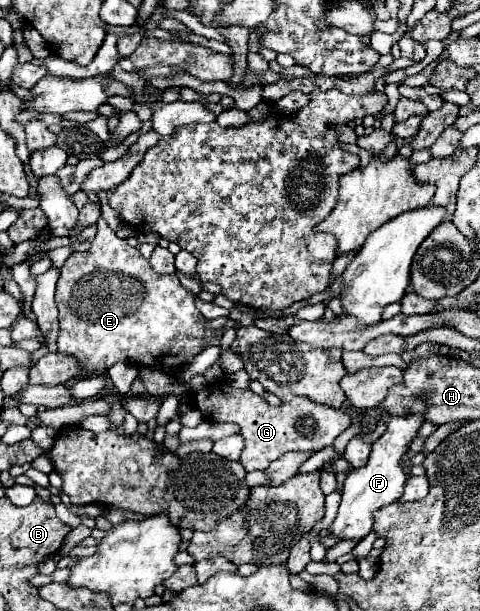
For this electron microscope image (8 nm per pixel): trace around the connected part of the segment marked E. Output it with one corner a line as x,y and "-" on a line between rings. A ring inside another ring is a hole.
103,217
97,221
97,235
91,241
89,251
73,253
61,267
55,301
61,323
57,347
67,355
77,357
87,367
87,375
107,373
107,369
117,361
137,363
139,367
177,369
201,353
201,341
213,333
203,329
207,319
197,311
193,293
179,283
179,277
175,273
155,273
139,249
131,247
125,239
119,239

